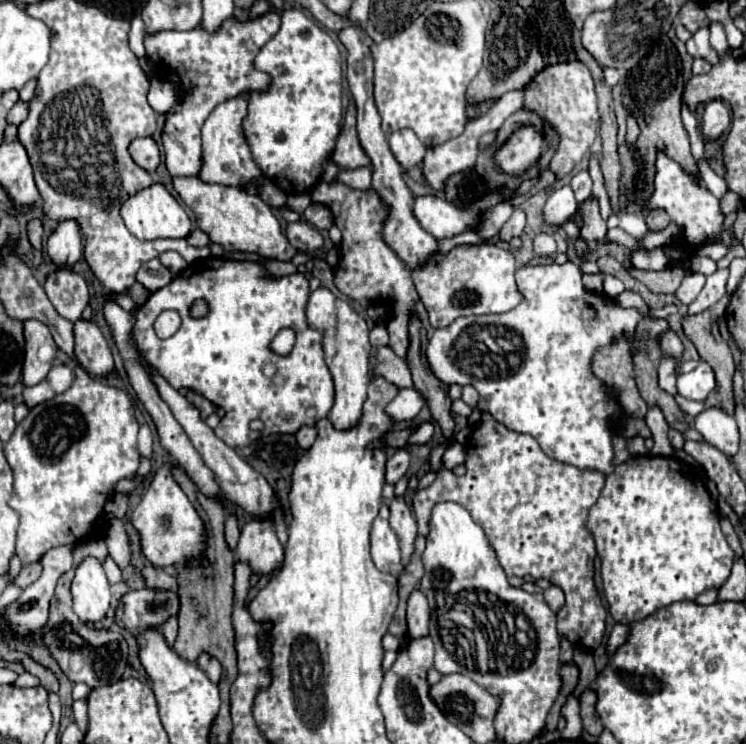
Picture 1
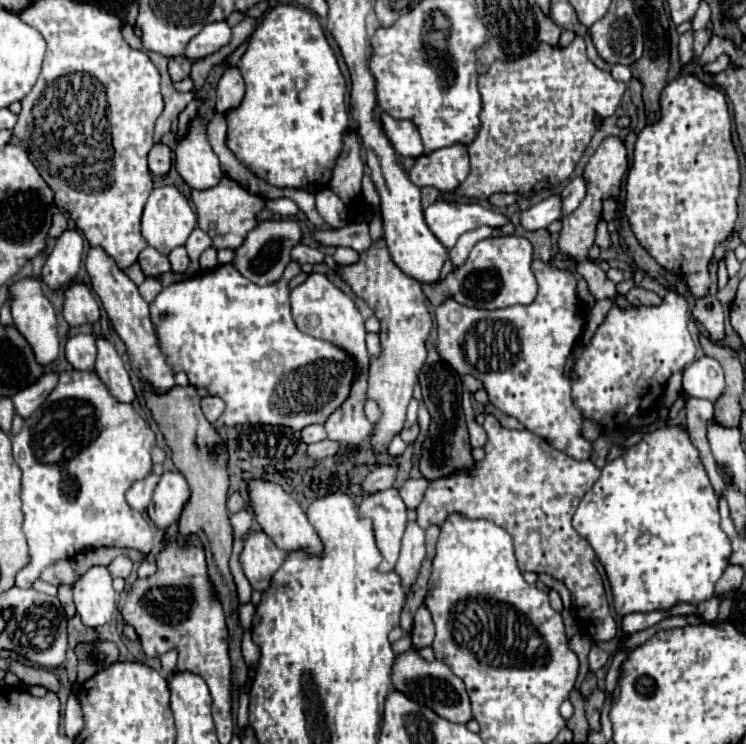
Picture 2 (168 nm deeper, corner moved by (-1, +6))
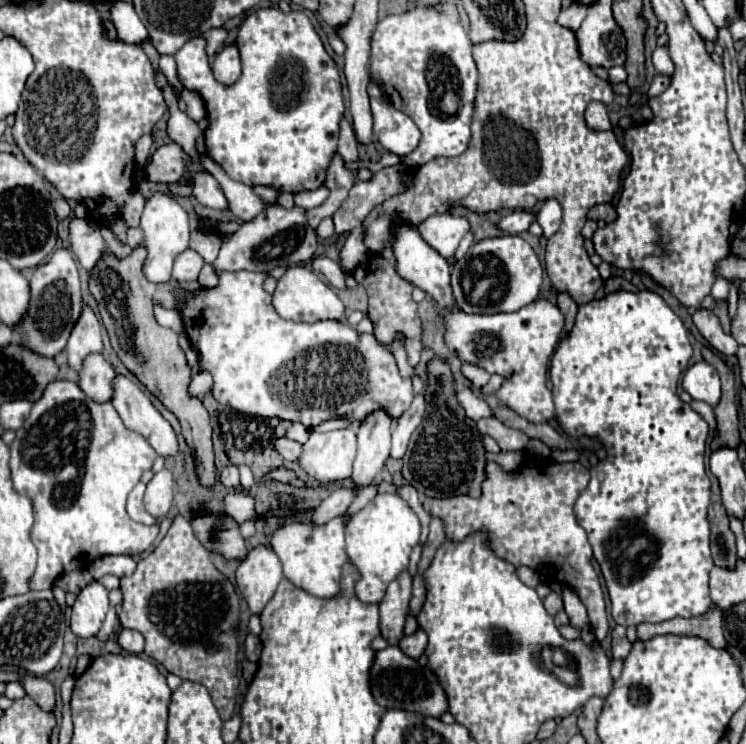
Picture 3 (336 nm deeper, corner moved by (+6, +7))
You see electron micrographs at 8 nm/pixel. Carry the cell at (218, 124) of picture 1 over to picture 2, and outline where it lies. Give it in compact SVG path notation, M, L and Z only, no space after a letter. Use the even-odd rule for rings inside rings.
M227 68L217 82L217 96L215 96L215 112L227 114L229 110L239 108L245 96L245 84L241 72L237 68Z

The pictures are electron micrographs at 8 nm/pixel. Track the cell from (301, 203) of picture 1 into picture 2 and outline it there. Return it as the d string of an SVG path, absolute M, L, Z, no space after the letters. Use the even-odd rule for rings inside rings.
M277 198L277 200L267 200L265 202L267 204L267 208L271 210L271 212L275 212L275 214L281 214L281 216L293 216L293 214L297 214L297 204L293 202L293 200L289 200L289 198Z

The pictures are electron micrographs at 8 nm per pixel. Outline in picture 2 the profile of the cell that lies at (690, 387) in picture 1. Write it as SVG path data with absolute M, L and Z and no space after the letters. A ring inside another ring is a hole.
M703 356L689 364L683 372L683 392L687 396L715 402L723 394L723 370L715 358Z

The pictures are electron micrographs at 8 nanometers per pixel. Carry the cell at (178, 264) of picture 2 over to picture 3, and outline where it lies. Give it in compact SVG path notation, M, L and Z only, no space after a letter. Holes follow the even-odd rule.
M186 249L182 255L176 257L172 277L176 281L180 281L180 283L196 281L200 271L202 271L202 267L204 267L204 259L194 249Z

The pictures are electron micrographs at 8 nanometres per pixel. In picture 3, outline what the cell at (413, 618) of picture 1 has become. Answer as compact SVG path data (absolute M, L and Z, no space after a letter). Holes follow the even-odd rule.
M418 629L416 635L404 637L398 647L404 651L404 655L408 655L408 657L412 657L412 659L420 659L420 655L422 655L424 649L426 649L426 643L428 643L428 639L426 639L424 631Z

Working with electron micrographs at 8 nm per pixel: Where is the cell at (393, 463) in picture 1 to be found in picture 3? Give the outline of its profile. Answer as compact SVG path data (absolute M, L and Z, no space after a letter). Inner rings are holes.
M336 489L312 513L312 525L326 525L330 519L342 515L354 499L354 489Z

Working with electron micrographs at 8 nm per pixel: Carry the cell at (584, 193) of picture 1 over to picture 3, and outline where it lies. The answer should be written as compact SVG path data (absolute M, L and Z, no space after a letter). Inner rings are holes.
M556 199L544 201L542 207L540 207L540 211L538 211L538 215L536 215L536 221L540 223L540 227L544 231L542 235L546 239L552 237L558 231L560 221L562 221L562 207L560 207L560 203Z

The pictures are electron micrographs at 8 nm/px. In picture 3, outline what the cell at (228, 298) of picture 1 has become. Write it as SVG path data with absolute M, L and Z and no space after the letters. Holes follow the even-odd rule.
M234 271L234 273L224 273L220 275L220 283L214 289L200 289L196 293L182 293L180 295L186 297L186 307L182 309L182 317L184 317L184 327L188 337L194 343L194 349L202 353L202 367L208 369L214 375L214 397L228 407L236 407L236 411L246 413L246 415L260 415L260 417L278 417L278 419L288 419L288 421L298 421L302 425L316 427L322 421L328 419L336 419L336 417L346 417L350 423L362 423L368 415L372 415L374 411L384 409L388 417L392 419L400 419L414 397L414 389L412 389L412 379L404 379L398 371L396 359L390 353L390 349L382 343L376 341L374 333L358 333L354 327L350 327L344 321L318 321L318 323L294 323L294 321L286 321L282 319L274 307L272 307L272 297L270 293L266 293L262 289L262 283L268 275L266 273L250 273L250 271Z

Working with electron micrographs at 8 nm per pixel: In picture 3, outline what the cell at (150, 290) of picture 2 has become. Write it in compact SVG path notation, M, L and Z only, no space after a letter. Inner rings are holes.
M156 307L156 321L164 327L170 327L178 335L184 333L184 323L182 323L180 311L168 311L168 309L162 309L162 307Z

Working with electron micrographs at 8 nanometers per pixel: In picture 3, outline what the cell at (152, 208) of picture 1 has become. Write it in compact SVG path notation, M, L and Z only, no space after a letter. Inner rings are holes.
M154 193L150 199L146 199L146 207L142 213L140 227L144 231L144 243L148 249L146 261L144 261L144 275L152 283L168 283L172 279L172 263L174 259L188 249L188 215L182 209L182 205L168 193Z

